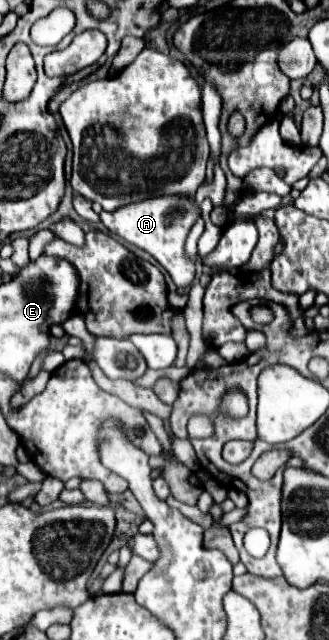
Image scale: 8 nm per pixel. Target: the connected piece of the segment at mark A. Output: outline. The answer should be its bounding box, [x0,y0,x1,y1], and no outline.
[100,196,202,288]

